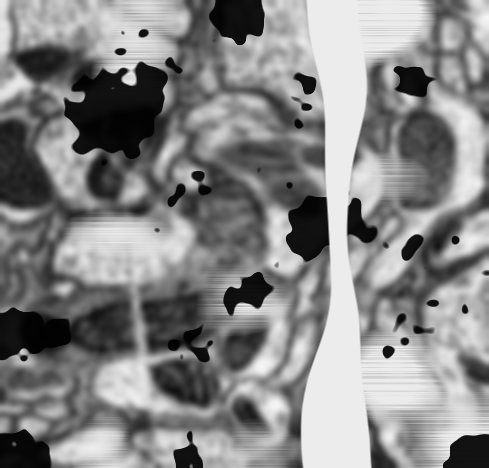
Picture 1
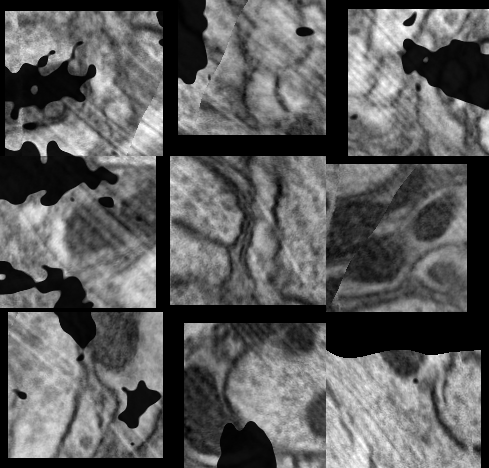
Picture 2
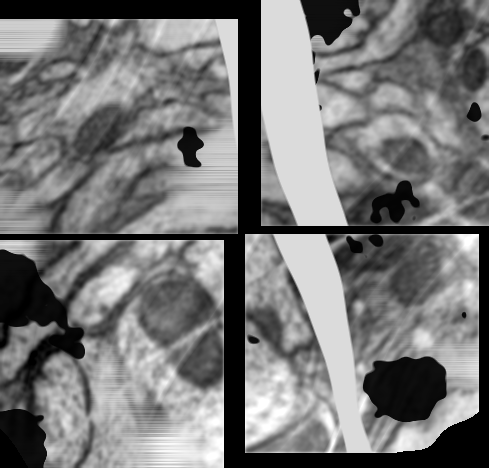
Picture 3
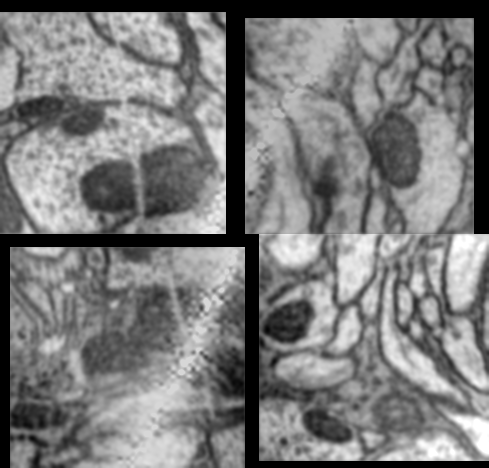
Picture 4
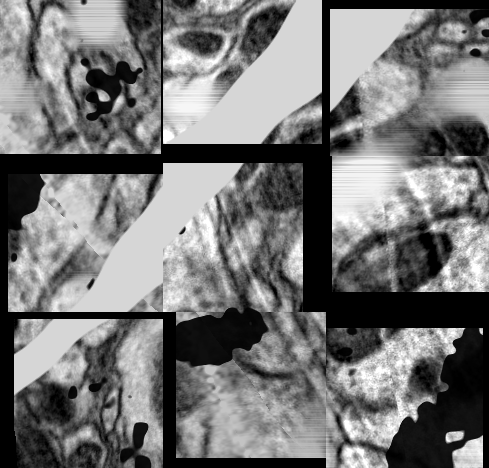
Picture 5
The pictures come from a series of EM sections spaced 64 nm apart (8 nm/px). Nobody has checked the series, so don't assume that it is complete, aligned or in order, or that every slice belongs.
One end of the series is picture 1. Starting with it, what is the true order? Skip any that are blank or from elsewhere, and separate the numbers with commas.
1, 5, 2, 4, 3

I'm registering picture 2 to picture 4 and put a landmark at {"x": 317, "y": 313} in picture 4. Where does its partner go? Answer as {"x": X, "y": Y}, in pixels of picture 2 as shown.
{"x": 454, "y": 215}

